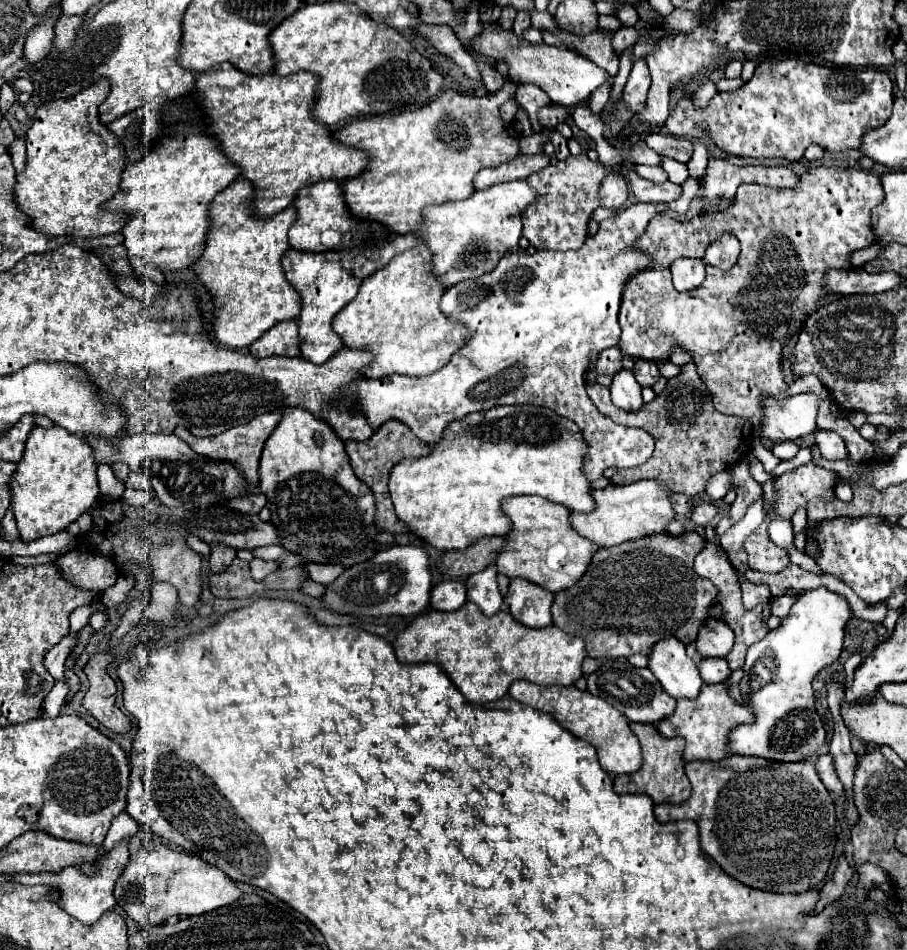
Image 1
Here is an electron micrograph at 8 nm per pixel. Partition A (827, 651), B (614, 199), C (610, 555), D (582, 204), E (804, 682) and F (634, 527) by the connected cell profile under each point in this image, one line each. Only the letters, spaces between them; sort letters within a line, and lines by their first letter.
A E
B
C
D
F

